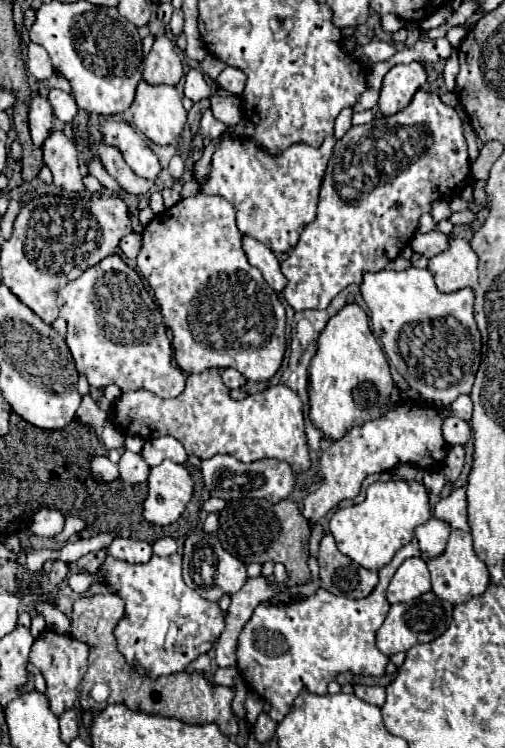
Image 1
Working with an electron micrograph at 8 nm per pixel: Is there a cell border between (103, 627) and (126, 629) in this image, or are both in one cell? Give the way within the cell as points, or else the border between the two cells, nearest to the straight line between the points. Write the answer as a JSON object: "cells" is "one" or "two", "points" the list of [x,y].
{"cells":"two","points":[[125,602],[125,615],[122,620],[119,620],[114,631],[115,638],[117,639],[117,648],[125,657]]}

